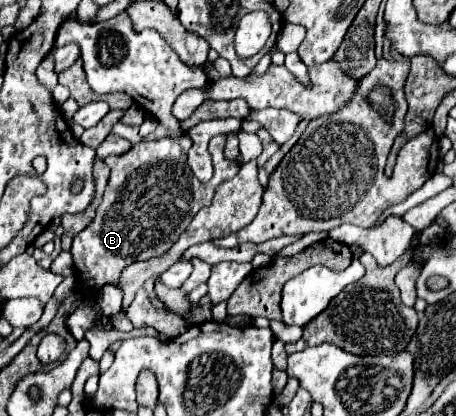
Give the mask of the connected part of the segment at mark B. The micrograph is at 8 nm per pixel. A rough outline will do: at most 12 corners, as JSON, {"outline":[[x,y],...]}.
{"outline":[[188,135],[140,141],[110,167],[94,221],[70,249],[82,295],[166,253],[240,171],[210,139]]}

